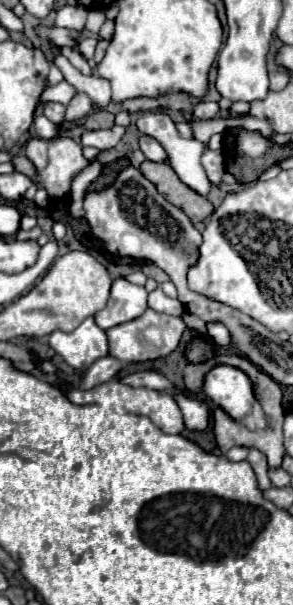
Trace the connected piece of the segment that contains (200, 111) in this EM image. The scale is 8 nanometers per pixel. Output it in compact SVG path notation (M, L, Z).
M199 102L193 108L195 118L211 118L211 116L217 116L217 112L219 112L217 102Z

